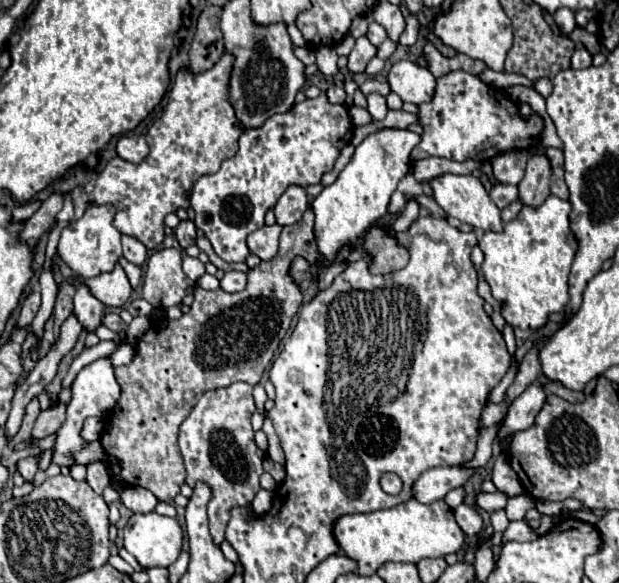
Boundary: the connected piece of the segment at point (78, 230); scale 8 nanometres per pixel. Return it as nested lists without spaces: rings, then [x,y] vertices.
[[[98,205],[90,207],[78,221],[72,221],[68,227],[62,229],[58,241],[58,257],[80,277],[90,279],[100,273],[108,273],[116,267],[122,245],[120,245],[120,231],[114,227],[116,209],[112,205]]]

